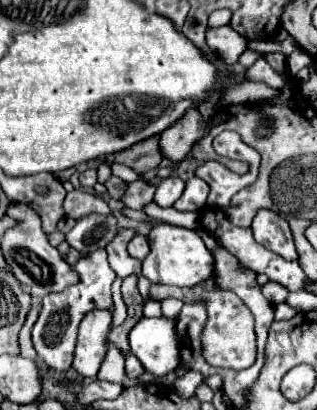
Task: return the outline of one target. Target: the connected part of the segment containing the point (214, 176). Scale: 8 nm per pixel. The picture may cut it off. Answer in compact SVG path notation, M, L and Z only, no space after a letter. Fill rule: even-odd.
M209 160L205 164L201 164L197 170L195 170L195 176L199 176L201 180L205 180L211 188L209 192L209 198L207 198L207 204L213 206L213 208L227 208L229 206L229 200L247 184L247 180L255 180L257 174L253 176L251 172L239 176L231 170L227 170L223 164L215 162L215 160Z

